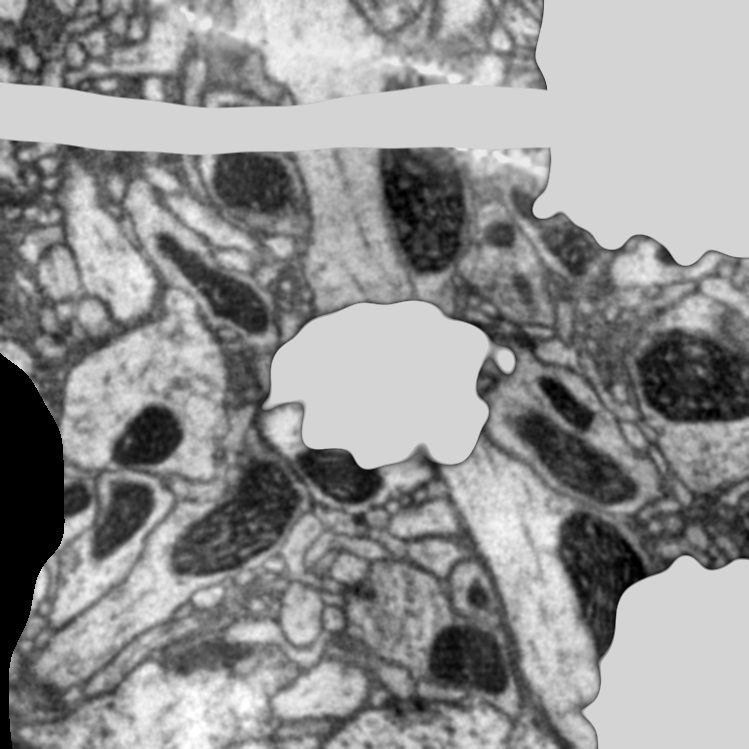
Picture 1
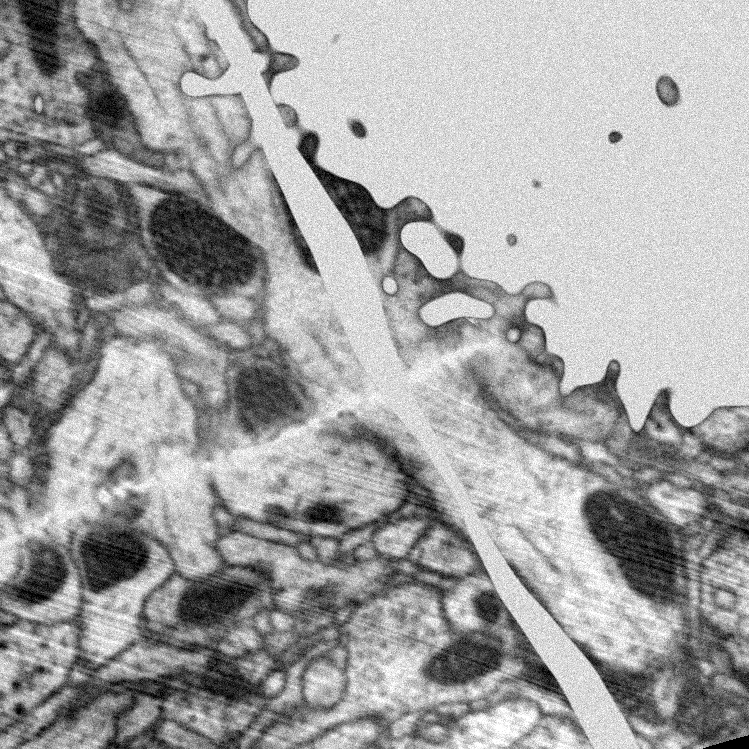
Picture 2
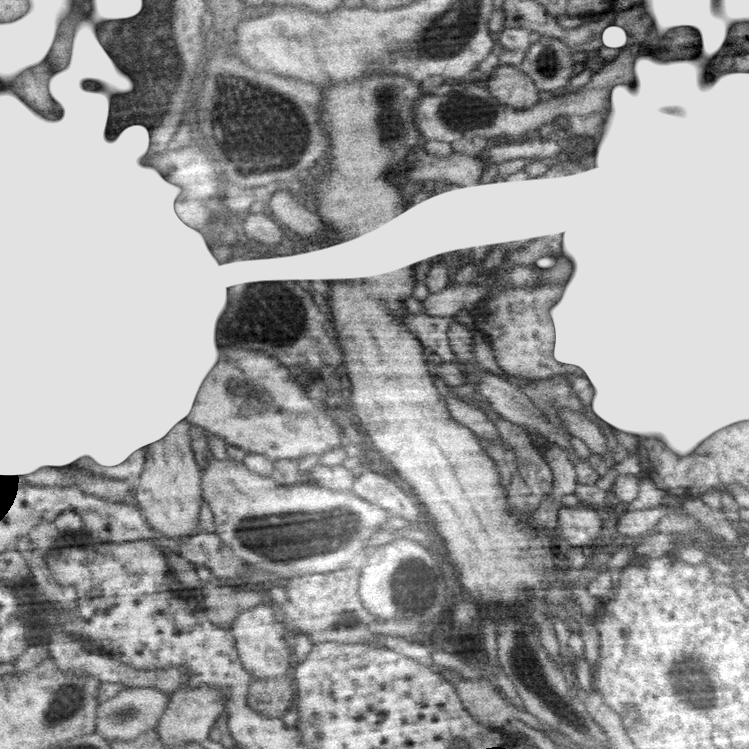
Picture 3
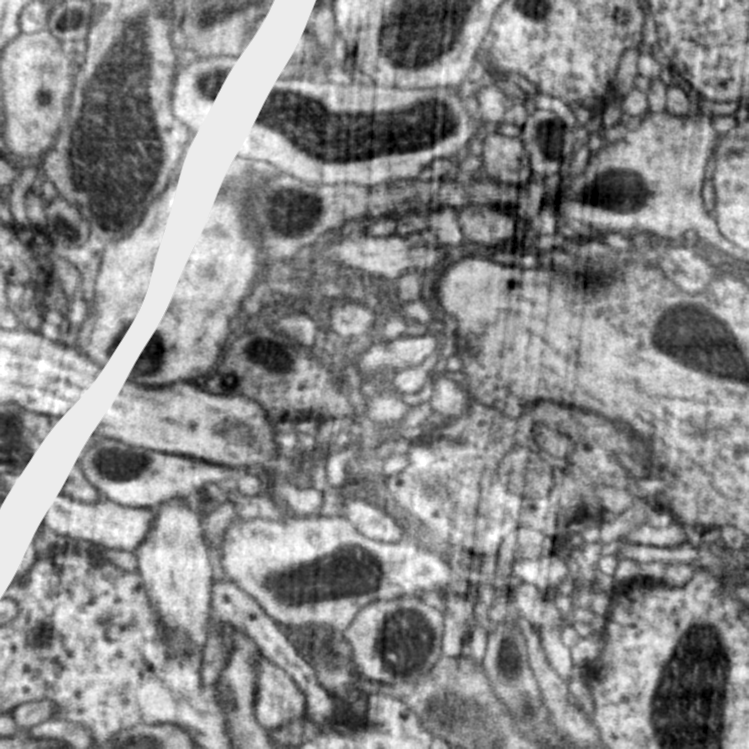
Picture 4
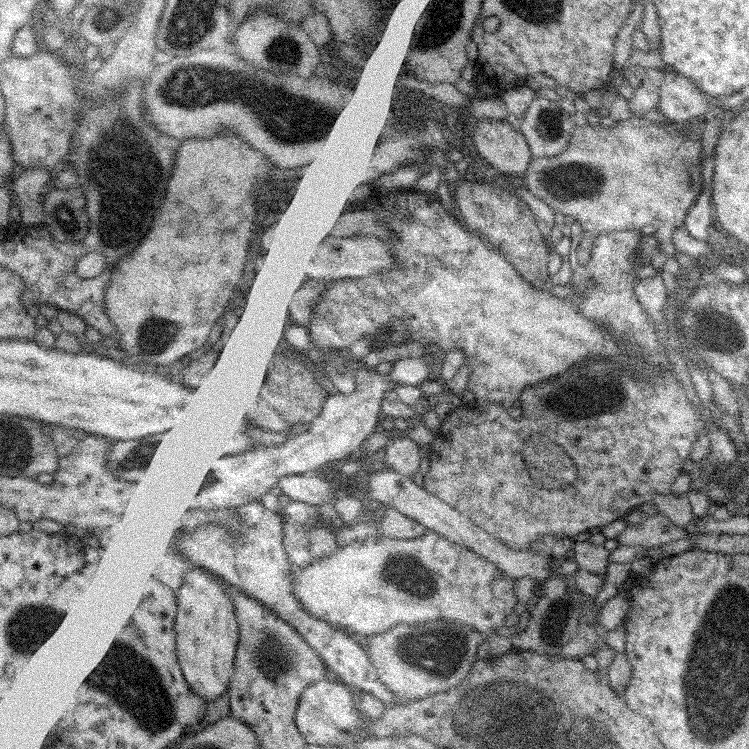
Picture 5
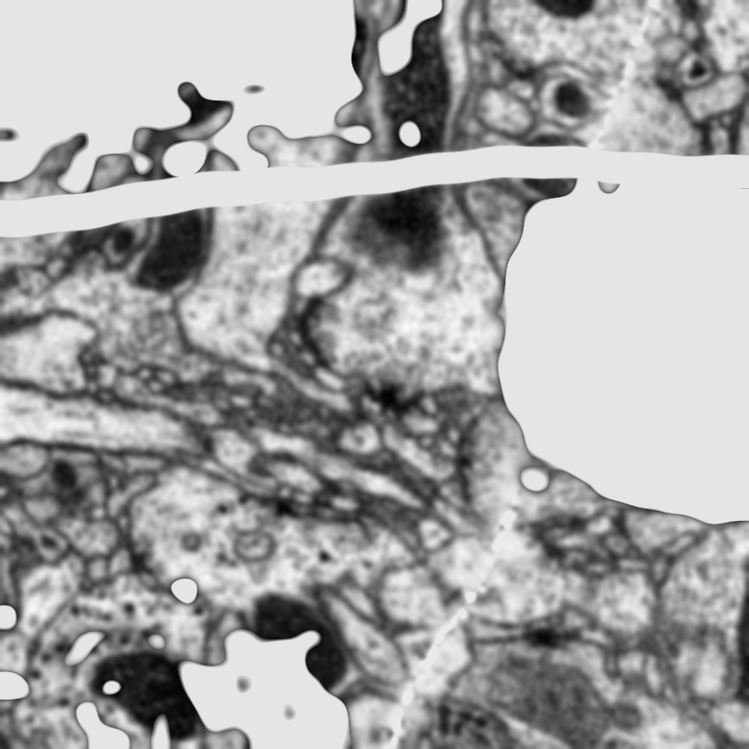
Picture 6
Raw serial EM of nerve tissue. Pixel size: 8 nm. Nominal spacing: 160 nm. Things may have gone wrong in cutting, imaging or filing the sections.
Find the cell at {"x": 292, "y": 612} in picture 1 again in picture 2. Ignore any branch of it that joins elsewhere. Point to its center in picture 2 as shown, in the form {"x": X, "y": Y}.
{"x": 325, "y": 682}

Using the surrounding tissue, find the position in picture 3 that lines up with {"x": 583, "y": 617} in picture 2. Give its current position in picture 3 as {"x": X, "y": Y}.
{"x": 479, "y": 608}

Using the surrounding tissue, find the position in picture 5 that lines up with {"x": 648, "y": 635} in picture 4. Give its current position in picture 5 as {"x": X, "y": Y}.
{"x": 672, "y": 624}

